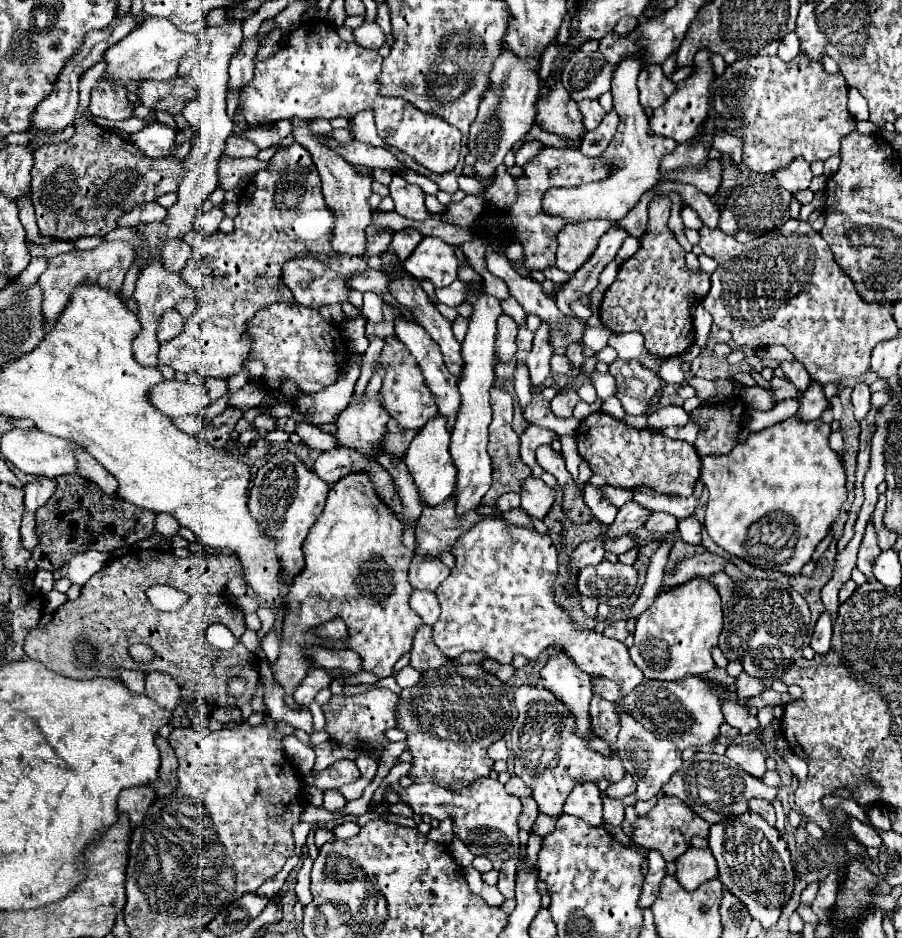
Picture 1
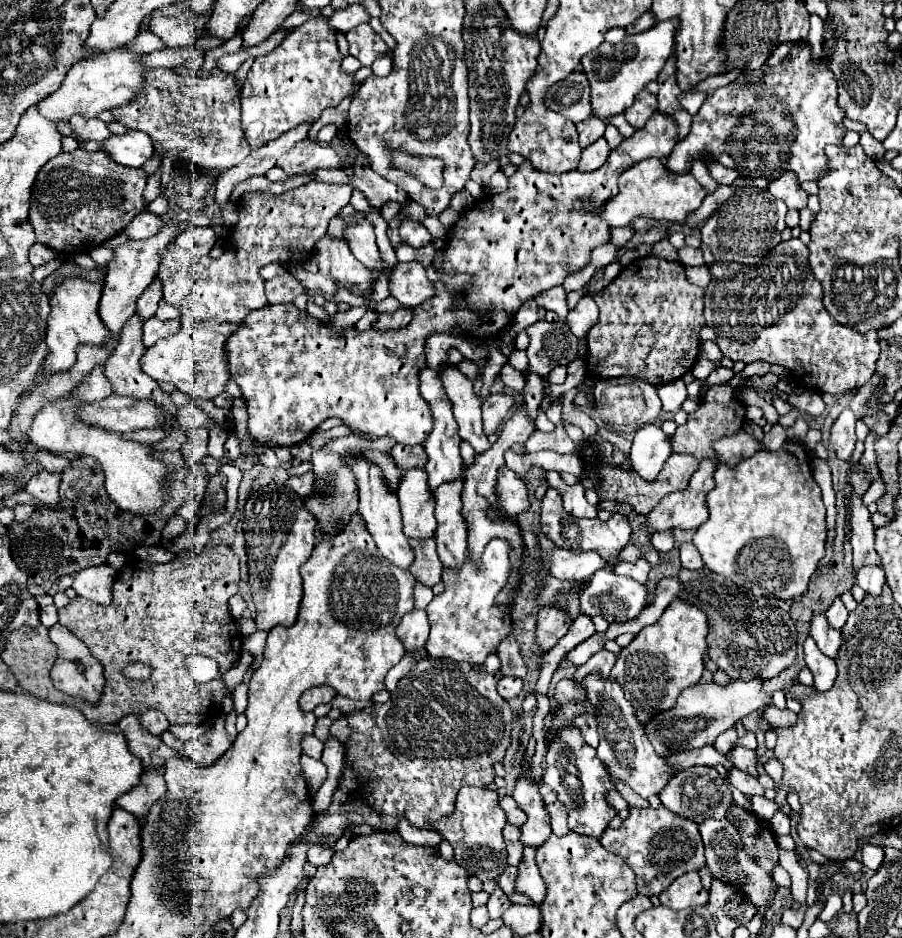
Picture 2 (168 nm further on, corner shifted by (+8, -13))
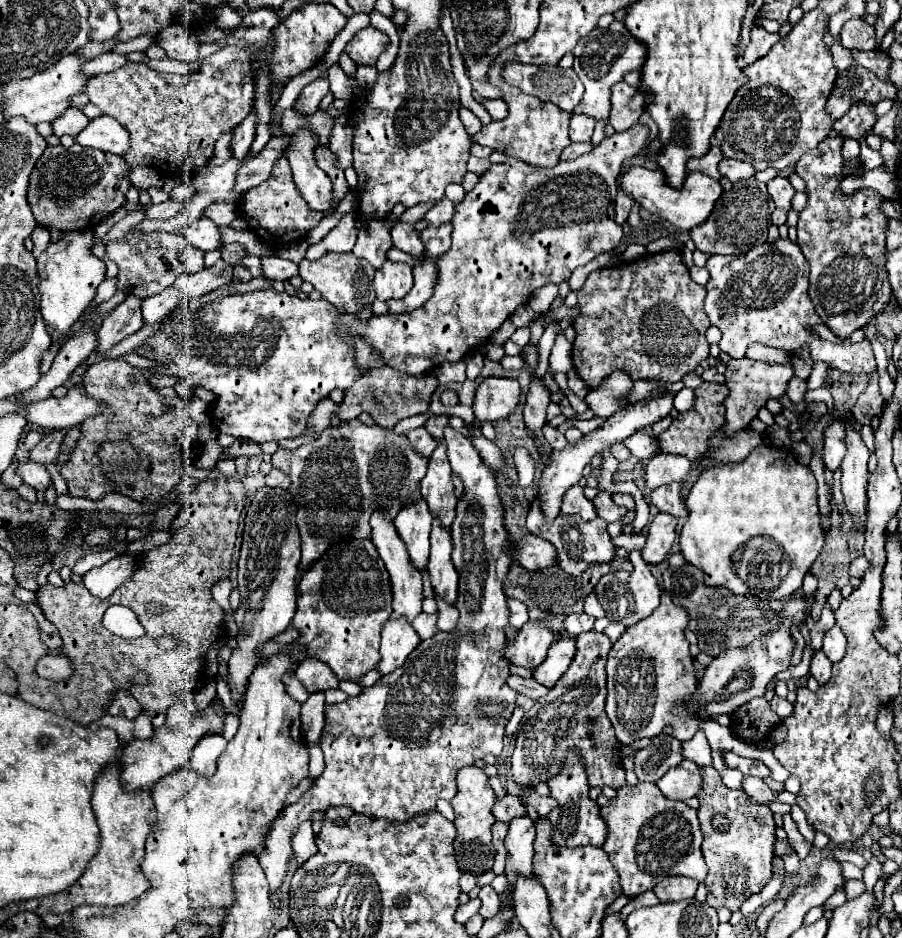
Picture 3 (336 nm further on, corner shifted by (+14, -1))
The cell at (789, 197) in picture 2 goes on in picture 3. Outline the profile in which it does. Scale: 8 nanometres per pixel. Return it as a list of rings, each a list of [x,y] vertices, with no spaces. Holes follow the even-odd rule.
[[[774,177],[768,181],[768,193],[774,199],[776,207],[790,209],[790,203],[792,203],[792,197],[796,195],[796,189],[792,187],[792,183],[786,177]]]

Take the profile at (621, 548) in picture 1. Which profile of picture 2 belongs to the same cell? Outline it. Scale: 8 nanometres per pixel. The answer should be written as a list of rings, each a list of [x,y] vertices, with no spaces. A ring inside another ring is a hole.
[[[554,549],[550,553],[550,561],[550,575],[556,579],[590,579],[598,569],[606,565],[594,551],[574,555],[566,549]]]

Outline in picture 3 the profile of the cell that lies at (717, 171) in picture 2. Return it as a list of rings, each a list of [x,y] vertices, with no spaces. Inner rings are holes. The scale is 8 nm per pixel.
[[[726,157],[720,161],[718,169],[730,181],[738,181],[738,179],[744,179],[744,177],[752,177],[754,175],[754,167],[750,163],[736,161],[736,159],[726,159]]]

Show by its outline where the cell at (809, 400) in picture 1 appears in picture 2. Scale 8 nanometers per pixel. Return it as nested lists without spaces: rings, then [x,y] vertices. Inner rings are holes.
[[[776,423],[776,425],[772,427],[772,431],[764,435],[762,447],[764,447],[764,449],[770,449],[770,451],[778,451],[778,449],[784,445],[784,439],[786,439],[786,427],[782,427],[782,425]]]

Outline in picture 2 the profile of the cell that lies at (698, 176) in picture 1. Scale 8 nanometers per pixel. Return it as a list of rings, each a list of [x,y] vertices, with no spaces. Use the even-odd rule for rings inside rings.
[[[646,159],[632,165],[620,175],[618,185],[620,193],[614,199],[610,199],[600,211],[600,217],[608,221],[610,227],[624,227],[632,223],[636,217],[648,217],[656,221],[666,221],[670,225],[686,227],[686,215],[696,211],[702,199],[706,197],[704,187],[694,179],[692,173],[670,173],[666,171],[660,159]]]

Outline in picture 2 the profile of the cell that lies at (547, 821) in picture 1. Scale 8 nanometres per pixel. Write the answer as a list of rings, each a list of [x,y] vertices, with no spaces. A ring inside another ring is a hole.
[[[524,847],[524,855],[518,865],[518,877],[514,883],[514,891],[526,895],[534,905],[540,905],[546,897],[546,885],[540,877],[534,855],[536,855],[536,851],[532,847]]]

